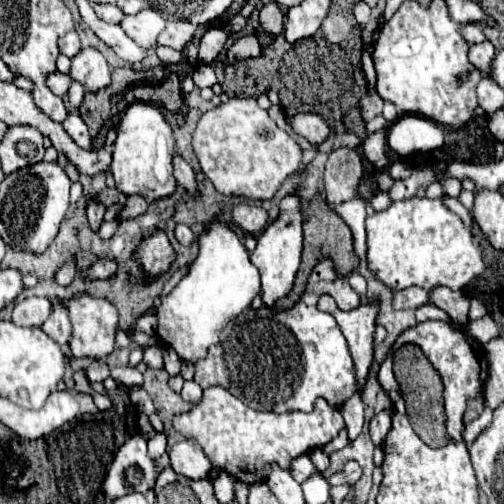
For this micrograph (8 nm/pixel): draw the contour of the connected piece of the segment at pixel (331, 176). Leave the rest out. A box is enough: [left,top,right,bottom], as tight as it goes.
[325,148,363,206]

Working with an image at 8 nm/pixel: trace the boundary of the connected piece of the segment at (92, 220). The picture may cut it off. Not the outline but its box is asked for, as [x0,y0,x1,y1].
[87,198,105,232]

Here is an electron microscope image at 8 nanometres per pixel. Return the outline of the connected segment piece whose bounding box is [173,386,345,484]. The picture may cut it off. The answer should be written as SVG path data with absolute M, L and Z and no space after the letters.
M209 386L203 390L203 398L199 404L195 404L189 412L183 412L183 414L175 414L173 416L173 428L183 434L185 438L191 438L191 440L197 440L205 452L205 456L217 464L217 468L221 468L223 472L231 474L233 478L245 482L245 484L257 484L257 482L265 482L267 476L269 476L269 470L273 464L281 466L283 470L289 470L291 466L291 460L295 460L297 456L301 454L307 454L309 450L317 448L317 446L323 446L327 442L331 442L339 430L345 426L343 422L343 416L337 408L329 406L325 398L317 398L313 410L309 414L305 412L283 412L283 414L277 414L277 412L259 412L259 410L253 410L249 406L245 406L239 398L235 398L227 388L223 386Z

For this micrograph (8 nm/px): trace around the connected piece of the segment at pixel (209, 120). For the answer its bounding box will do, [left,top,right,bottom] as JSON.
[193,98,303,200]

